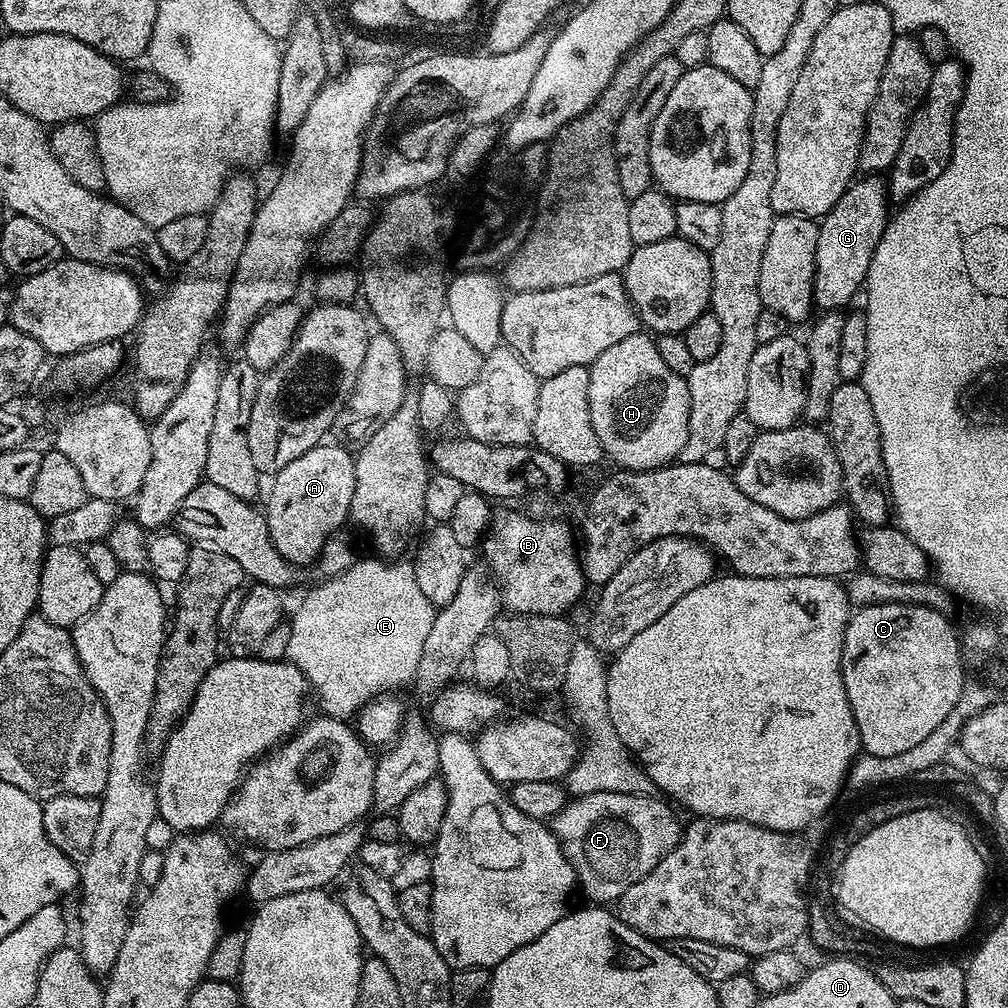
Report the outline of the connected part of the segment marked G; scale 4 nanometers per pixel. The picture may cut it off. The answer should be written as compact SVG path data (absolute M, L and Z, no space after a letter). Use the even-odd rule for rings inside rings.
M866 174L860 179L844 191L842 198L838 198L838 202L834 202L834 206L819 221L812 303L824 312L847 309L847 304L855 296L857 299L868 277L870 258L874 258L874 250L890 219L890 197L885 177Z

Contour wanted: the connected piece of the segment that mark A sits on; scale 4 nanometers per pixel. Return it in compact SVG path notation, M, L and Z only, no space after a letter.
M321 442L306 450L302 458L294 458L290 466L271 477L272 489L268 492L268 529L270 538L292 564L303 566L319 561L320 551L328 537L335 536L349 519L350 502L354 498L356 457L336 444Z

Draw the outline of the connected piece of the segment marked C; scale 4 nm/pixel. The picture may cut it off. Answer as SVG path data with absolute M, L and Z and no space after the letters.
M871 604L865 608L856 608L849 615L842 650L842 674L846 686L846 698L850 702L850 710L854 714L854 722L858 726L860 746L864 752L874 754L878 758L894 758L894 754L902 754L905 750L918 746L918 742L926 742L927 736L941 722L946 722L950 710L954 710L966 683L966 677L964 677L966 656L962 651L961 637L958 632L956 636L956 628L947 620L948 618L945 613L939 612L936 608L926 608L921 604Z

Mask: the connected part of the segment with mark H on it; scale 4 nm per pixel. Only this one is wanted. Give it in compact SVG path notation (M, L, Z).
M637 334L622 338L610 346L588 368L590 374L590 422L598 442L602 442L605 457L616 463L615 467L629 472L645 472L655 468L667 468L679 457L682 446L688 441L690 430L690 390L687 379L679 376L662 358L651 335Z

